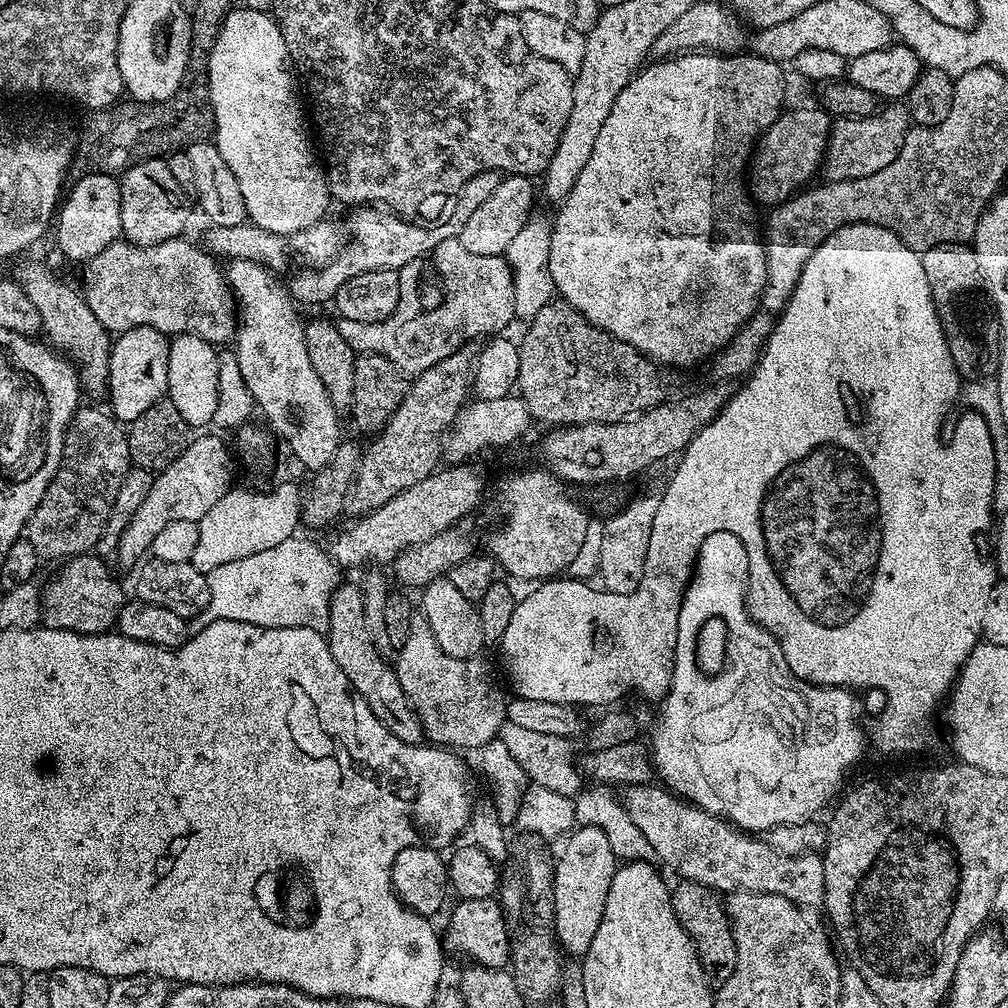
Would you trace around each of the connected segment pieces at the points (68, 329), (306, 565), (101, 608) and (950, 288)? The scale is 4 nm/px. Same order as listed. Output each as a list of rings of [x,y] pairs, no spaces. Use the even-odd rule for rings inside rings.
[[[26,265],[19,284],[24,289],[24,295],[32,300],[33,306],[41,316],[43,331],[47,335],[58,338],[58,344],[70,349],[70,360],[78,369],[80,387],[85,393],[103,397],[108,390],[108,367],[112,345],[109,333],[105,332],[102,322],[94,318],[88,303],[79,291],[59,284],[50,273],[42,268]]]
[[[291,538],[271,547],[270,550],[259,551],[248,558],[238,561],[223,563],[207,574],[210,602],[200,616],[192,617],[190,628],[193,633],[201,632],[208,628],[210,622],[226,620],[233,624],[250,622],[254,626],[263,628],[314,628],[324,630],[328,627],[330,602],[337,588],[342,583],[341,565],[327,551],[324,552],[316,544],[308,540]]]
[[[95,554],[69,556],[59,565],[52,581],[42,588],[42,620],[49,628],[66,628],[82,636],[113,631],[116,619],[126,603],[126,595],[114,577],[108,576],[103,559]]]
[[[967,243],[939,244],[920,253],[920,261],[956,371],[965,381],[995,377],[1000,367],[1000,320],[990,306],[975,247]]]

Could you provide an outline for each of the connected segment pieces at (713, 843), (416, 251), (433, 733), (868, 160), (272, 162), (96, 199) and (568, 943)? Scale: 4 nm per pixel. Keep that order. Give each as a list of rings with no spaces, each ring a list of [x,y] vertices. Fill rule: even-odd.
[[[631,783],[623,789],[622,803],[626,814],[630,814],[630,822],[642,830],[646,842],[652,847],[653,853],[661,856],[680,880],[693,880],[695,884],[705,884],[706,887],[727,894],[733,889],[746,892],[777,892],[795,904],[801,906],[819,905],[824,899],[824,864],[819,855],[787,856],[778,854],[763,839],[754,840],[751,835],[733,827],[723,819],[705,812],[694,804],[682,799],[677,793],[667,787],[655,788],[655,783]]]
[[[483,171],[482,174],[475,175],[456,193],[447,215],[439,222],[429,224],[413,222],[401,216],[399,212],[393,212],[391,208],[383,206],[356,206],[345,211],[348,213],[345,214],[344,221],[339,221],[338,224],[341,236],[340,249],[334,258],[320,267],[304,266],[300,268],[301,272],[293,271],[287,277],[289,280],[286,291],[289,297],[297,305],[324,304],[327,300],[329,303],[335,301],[340,287],[358,274],[387,268],[399,270],[414,262],[419,256],[427,256],[430,250],[434,250],[434,246],[459,237],[462,226],[466,226],[466,218],[470,218],[470,214],[474,214],[478,206],[482,206],[487,198],[492,197],[499,185],[499,173]]]
[[[420,614],[413,615],[410,622],[410,638],[406,638],[404,645],[395,653],[394,667],[398,682],[406,698],[412,703],[412,709],[416,711],[420,725],[424,727],[424,735],[433,745],[447,746],[452,750],[461,750],[460,748],[480,750],[484,744],[497,739],[506,717],[501,701],[496,701],[496,696],[492,693],[492,680],[488,677],[488,668],[481,660],[480,658],[463,660],[444,653],[442,647],[435,641],[435,636],[424,617]]]
[[[888,102],[868,117],[840,118],[833,123],[830,137],[830,163],[827,165],[828,180],[853,180],[866,174],[874,174],[900,152],[910,127],[907,107],[900,102]]]
[[[240,6],[229,12],[209,56],[208,103],[214,121],[215,146],[226,166],[234,170],[234,178],[238,178],[248,220],[282,237],[290,237],[319,221],[330,205],[328,177],[310,139],[306,112],[298,95],[298,80],[290,67],[282,30],[267,11]]]
[[[98,172],[79,178],[81,180],[72,189],[67,189],[59,205],[54,217],[54,232],[56,228],[56,244],[66,259],[87,262],[121,239],[120,182],[115,175]]]
[[[580,826],[568,838],[564,849],[560,852],[560,861],[557,859],[554,864],[556,939],[569,957],[583,958],[590,950],[590,942],[594,942],[594,934],[598,934],[598,922],[602,922],[602,914],[606,910],[606,898],[610,894],[610,886],[616,874],[618,861],[614,850],[610,850],[610,842],[606,842],[606,834],[602,834],[602,830]]]

